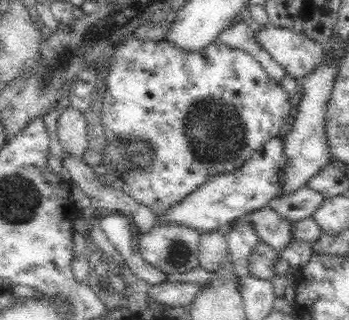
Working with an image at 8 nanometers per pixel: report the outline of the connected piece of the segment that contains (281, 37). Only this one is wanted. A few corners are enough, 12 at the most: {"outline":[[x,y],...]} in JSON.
{"outline":[[254,22],[250,38],[299,81],[323,56],[287,28]]}

